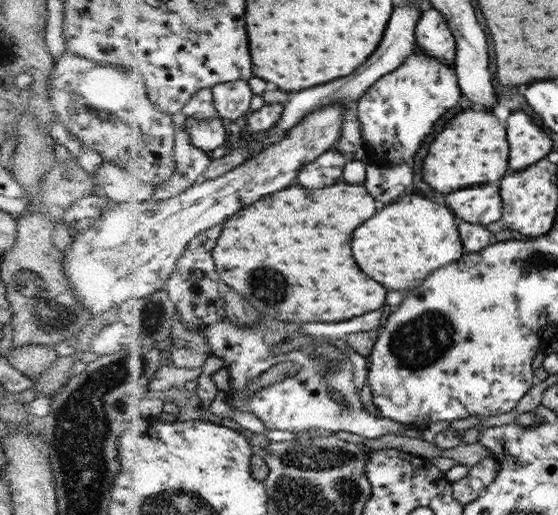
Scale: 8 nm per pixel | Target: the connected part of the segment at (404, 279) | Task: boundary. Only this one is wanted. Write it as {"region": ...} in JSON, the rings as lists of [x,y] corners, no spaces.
{"region":[[[404,194],[358,230],[354,238],[354,254],[358,262],[362,262],[362,268],[372,278],[378,278],[382,286],[405,293],[420,286],[430,272],[458,261],[464,254],[460,239],[454,214],[448,208],[420,196]]]}

